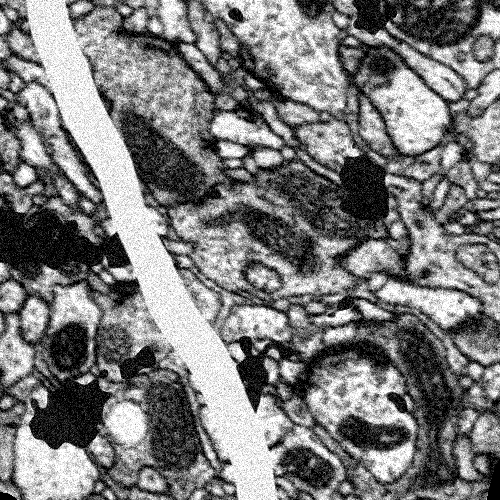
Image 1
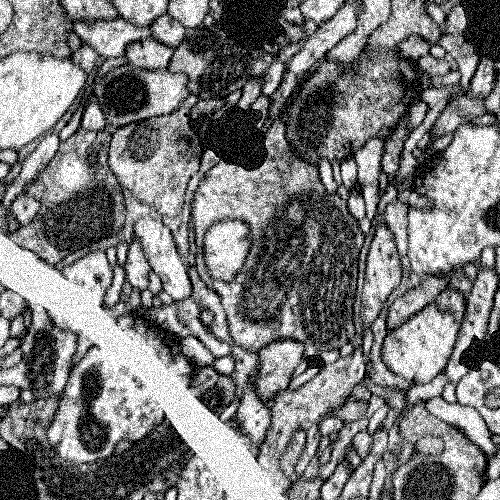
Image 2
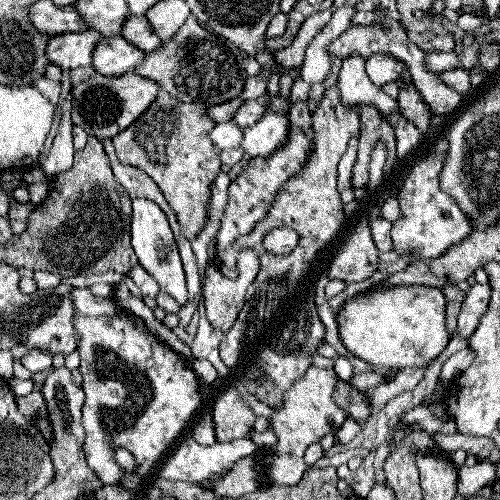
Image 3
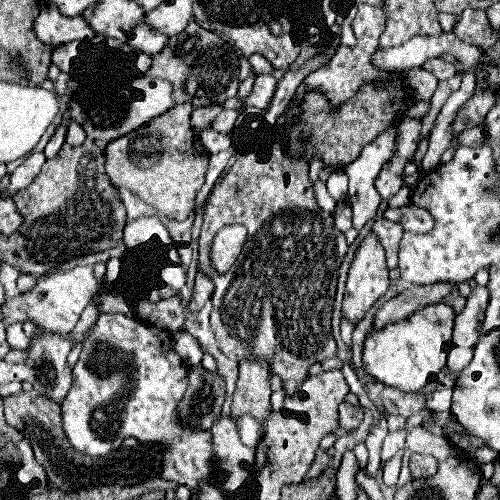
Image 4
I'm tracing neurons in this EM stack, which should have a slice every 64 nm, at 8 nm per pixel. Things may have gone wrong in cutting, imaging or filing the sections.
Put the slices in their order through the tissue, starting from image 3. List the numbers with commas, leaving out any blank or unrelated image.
3, 4, 2, 1

